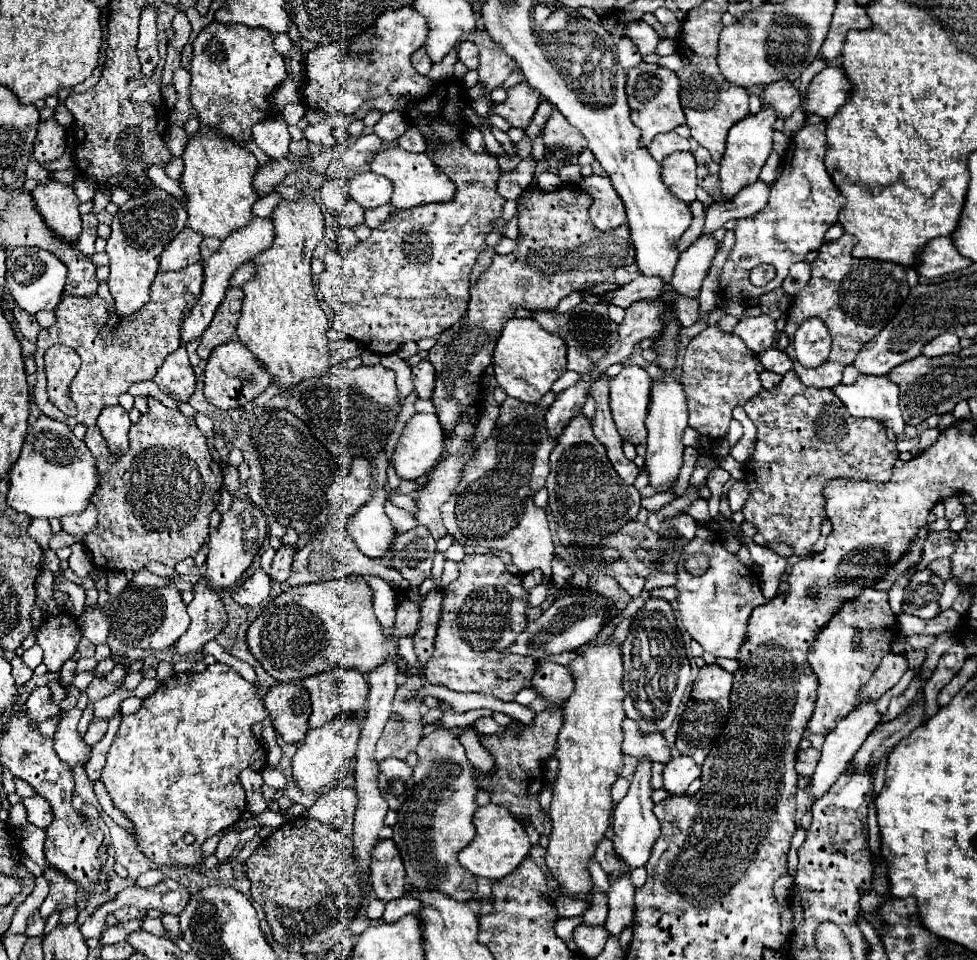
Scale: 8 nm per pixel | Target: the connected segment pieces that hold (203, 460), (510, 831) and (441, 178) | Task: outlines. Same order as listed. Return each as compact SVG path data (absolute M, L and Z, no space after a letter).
M148 399L148 407L150 411L130 429L130 451L116 461L112 461L98 427L88 427L84 435L84 443L94 455L98 471L98 491L94 491L92 499L98 509L98 523L94 531L84 535L82 543L98 569L140 571L148 561L174 567L178 561L192 557L208 539L208 517L214 511L212 497L222 487L222 469L212 461L206 437L192 417L182 415L178 409L168 409L156 399Z
M494 803L478 807L474 813L474 825L476 825L474 839L466 849L458 853L460 865L468 869L472 875L486 877L486 879L502 879L510 875L528 855L530 851L528 835L524 827L510 815L510 811L506 811L506 807L494 805Z
M402 147L384 149L374 155L370 169L392 181L394 193L392 193L390 203L398 209L410 209L410 207L422 205L422 203L442 203L442 201L450 201L454 197L454 189L456 189L454 183L442 171L438 171L438 167L430 161L430 157L426 153L408 153Z

